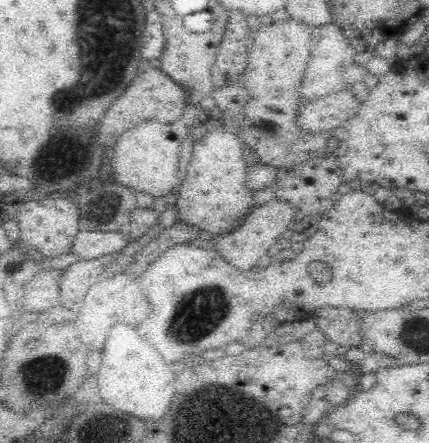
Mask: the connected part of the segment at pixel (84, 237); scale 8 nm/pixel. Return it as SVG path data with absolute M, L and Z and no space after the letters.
M80 230L74 238L71 252L83 259L92 260L106 254L116 254L128 243L120 232Z

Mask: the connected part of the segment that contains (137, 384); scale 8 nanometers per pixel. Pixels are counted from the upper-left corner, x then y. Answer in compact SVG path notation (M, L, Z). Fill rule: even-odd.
M116 324L106 340L98 388L112 408L148 422L162 421L174 396L174 374L160 354L126 324Z

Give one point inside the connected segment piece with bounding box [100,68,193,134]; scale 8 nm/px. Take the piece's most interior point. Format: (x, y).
(153, 95)

